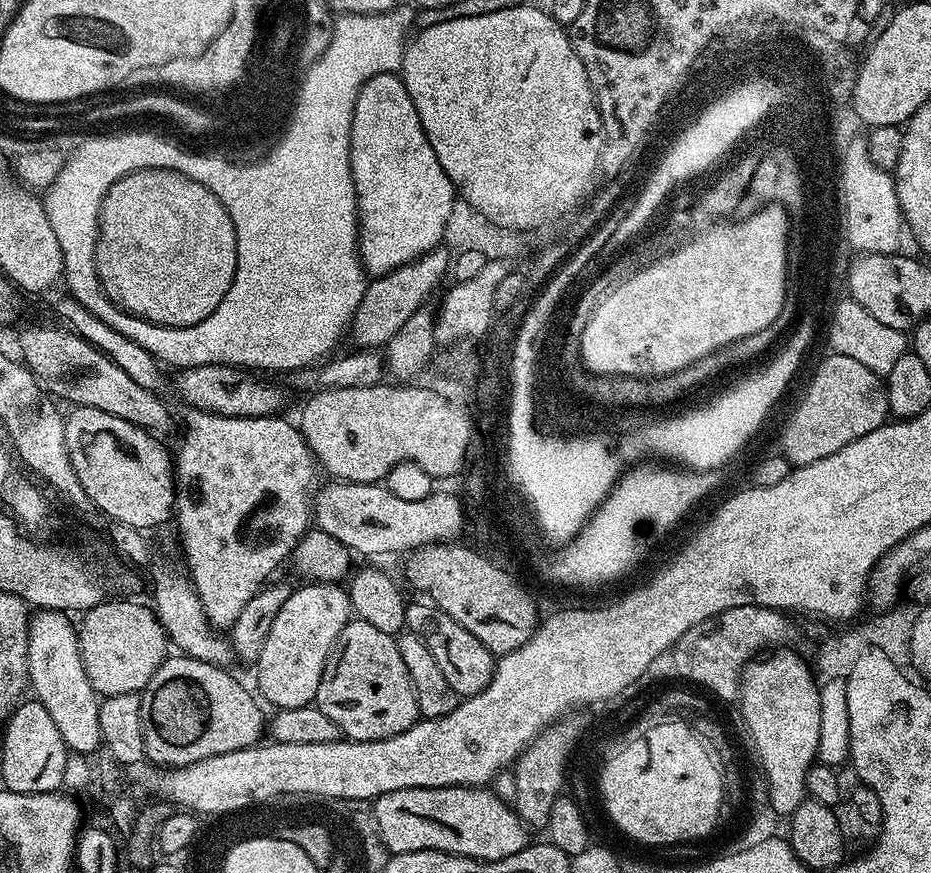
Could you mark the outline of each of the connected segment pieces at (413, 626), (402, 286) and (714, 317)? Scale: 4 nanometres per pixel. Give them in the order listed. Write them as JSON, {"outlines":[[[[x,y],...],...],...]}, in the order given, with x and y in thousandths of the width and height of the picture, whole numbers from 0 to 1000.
{"outlines":[[[[463,690],[454,691],[438,692],[434,709],[435,721],[455,732],[458,745],[466,749],[466,758],[470,758],[475,772],[479,775],[479,781],[488,786],[488,790],[495,800],[513,795],[526,781],[531,749],[522,740],[518,740],[518,735],[513,735],[513,731],[509,731],[509,726],[505,726],[501,717],[492,717],[492,712],[483,708],[483,703],[479,703]]],[[[477,282],[465,284],[458,292],[433,302],[431,306],[417,312],[412,316],[403,317],[396,322],[395,330],[391,334],[389,346],[386,347],[385,355],[381,356],[381,364],[378,367],[378,384],[380,383],[385,393],[391,399],[410,399],[427,380],[429,375],[456,349],[455,345],[464,334],[466,328],[479,316],[484,304],[483,290]]],[[[824,237],[807,245],[800,252],[787,251],[786,257],[773,257],[770,261],[765,261],[762,266],[753,268],[749,275],[743,275],[740,279],[723,283],[723,289],[714,288],[713,302],[705,302],[705,307],[696,307],[691,316],[683,316],[679,325],[670,325],[644,357],[640,357],[640,367],[632,371],[631,380],[627,380],[627,407],[623,409],[626,418],[635,427],[644,431],[678,431],[684,433],[701,433],[724,428],[725,425],[733,424],[734,420],[741,419],[742,416],[750,415],[752,410],[758,409],[764,403],[788,392],[791,388],[801,388],[803,384],[814,383],[828,375],[837,364],[841,355],[843,344],[843,330],[846,323],[846,289],[847,289],[847,251],[845,244],[836,243],[834,247],[826,247]]]]}

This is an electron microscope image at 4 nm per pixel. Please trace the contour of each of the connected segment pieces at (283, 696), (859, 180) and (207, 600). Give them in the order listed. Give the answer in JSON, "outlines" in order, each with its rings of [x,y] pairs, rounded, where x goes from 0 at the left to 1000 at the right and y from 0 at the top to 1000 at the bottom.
{"outlines":[[[[327,667],[323,670],[323,674],[315,672],[311,685],[303,690],[303,699],[299,699],[294,717],[290,717],[286,740],[281,740],[279,755],[273,761],[278,796],[285,803],[288,801],[296,813],[329,809],[338,803],[350,754],[379,704],[374,679],[364,668]]],[[[912,159],[910,187],[907,188],[900,210],[900,229],[904,235],[904,255],[910,281],[919,291],[966,290],[969,249],[962,226],[962,207],[934,186],[931,159]]],[[[202,467],[198,477],[198,505],[193,509],[193,519],[187,522],[187,549],[189,551],[189,581],[187,583],[187,600],[193,608],[193,623],[198,627],[198,637],[202,640],[201,659],[206,670],[211,672],[223,714],[233,722],[248,722],[251,712],[260,703],[260,698],[277,680],[285,669],[293,663],[296,649],[308,643],[318,622],[323,619],[328,609],[332,608],[335,596],[335,573],[333,566],[338,565],[345,553],[346,536],[342,523],[334,511],[327,505],[327,498],[321,489],[309,481],[300,481],[300,475],[284,478],[245,478],[235,477],[229,472],[218,472],[213,467]]]]}

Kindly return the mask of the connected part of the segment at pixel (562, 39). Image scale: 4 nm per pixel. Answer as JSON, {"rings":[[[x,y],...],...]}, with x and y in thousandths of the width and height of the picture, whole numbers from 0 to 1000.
{"rings":[[[557,5],[535,11],[534,15],[488,21],[487,24],[451,32],[436,52],[434,70],[429,80],[429,86],[440,108],[440,117],[445,117],[445,126],[449,126],[453,149],[462,167],[466,167],[466,176],[470,176],[470,186],[475,186],[475,195],[479,195],[485,214],[499,229],[518,236],[519,242],[526,244],[530,251],[537,252],[538,257],[550,257],[550,262],[567,261],[567,257],[580,257],[580,252],[599,251],[613,244],[624,233],[623,223],[626,222],[632,205],[638,199],[641,200],[644,175],[649,173],[651,164],[640,110],[629,89],[629,76],[625,76],[607,29],[600,27],[592,13],[584,10],[583,14],[582,10],[570,9],[567,5]]]}

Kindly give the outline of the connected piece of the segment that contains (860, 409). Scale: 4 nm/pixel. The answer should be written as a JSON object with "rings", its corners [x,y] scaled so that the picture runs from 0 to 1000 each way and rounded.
{"rings":[[[897,405],[889,409],[876,422],[859,464],[851,472],[839,502],[840,521],[852,534],[879,529],[904,511],[913,511],[926,497],[943,493],[955,480],[954,446],[951,436],[939,424],[925,419],[918,410]]]}

